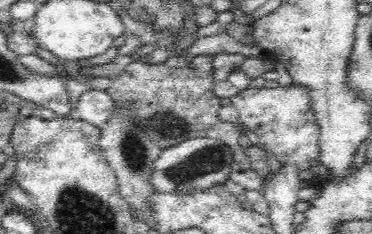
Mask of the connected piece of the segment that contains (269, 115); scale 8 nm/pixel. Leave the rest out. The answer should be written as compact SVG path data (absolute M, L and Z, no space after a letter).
M302 84L275 88L248 88L231 98L239 113L239 123L261 139L259 146L281 164L291 164L298 172L321 162L319 125L311 111L311 96Z

